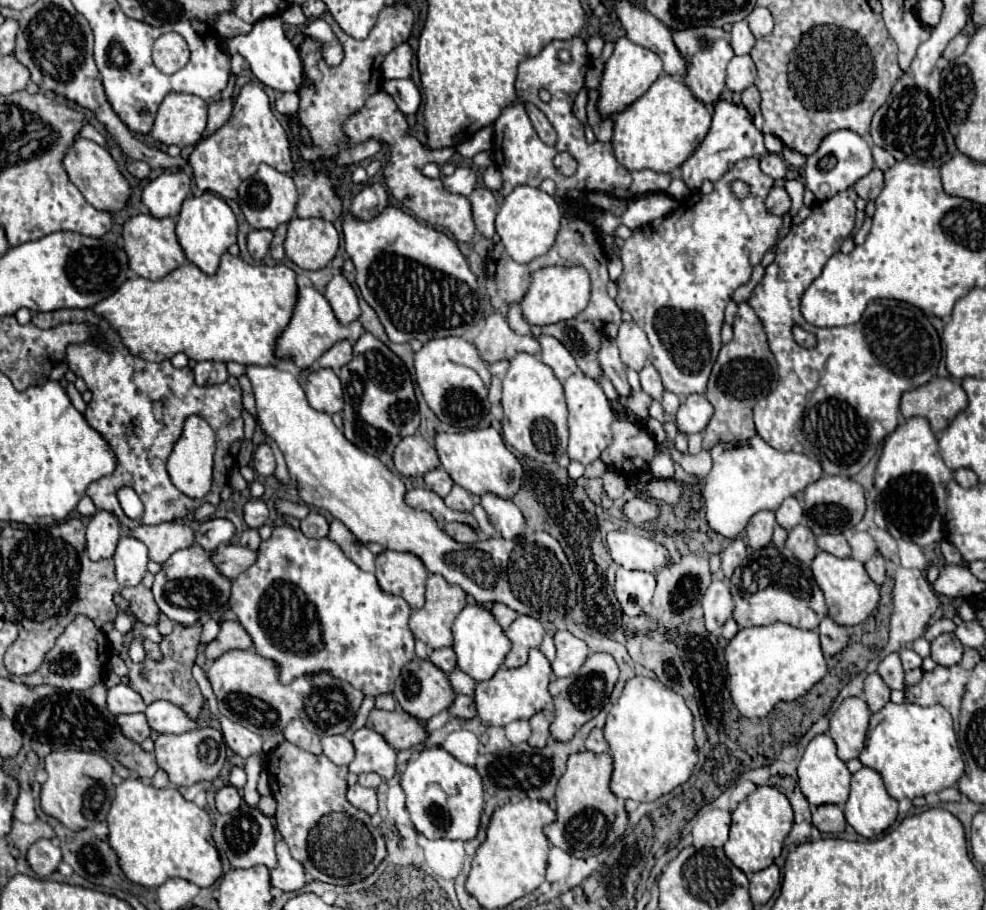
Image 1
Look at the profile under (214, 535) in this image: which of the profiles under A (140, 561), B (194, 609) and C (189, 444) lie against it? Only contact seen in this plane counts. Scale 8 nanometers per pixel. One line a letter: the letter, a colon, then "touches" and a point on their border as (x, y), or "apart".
A: apart
B: touches (203, 547)
C: apart

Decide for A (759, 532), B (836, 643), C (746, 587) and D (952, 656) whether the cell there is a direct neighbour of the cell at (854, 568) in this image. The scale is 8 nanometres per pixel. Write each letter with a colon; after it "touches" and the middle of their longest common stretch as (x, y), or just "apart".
A: apart
B: touches (837, 622)
C: touches (820, 588)
D: apart

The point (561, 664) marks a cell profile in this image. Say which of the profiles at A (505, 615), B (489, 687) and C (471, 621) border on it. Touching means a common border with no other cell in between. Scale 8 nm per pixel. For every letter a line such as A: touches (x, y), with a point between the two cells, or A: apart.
A: apart
B: touches (552, 669)
C: apart

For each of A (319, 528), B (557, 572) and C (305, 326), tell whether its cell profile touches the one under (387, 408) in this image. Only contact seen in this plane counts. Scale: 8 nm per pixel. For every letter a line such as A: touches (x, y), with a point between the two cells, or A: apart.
A: apart
B: touches (365, 450)
C: touches (358, 337)

